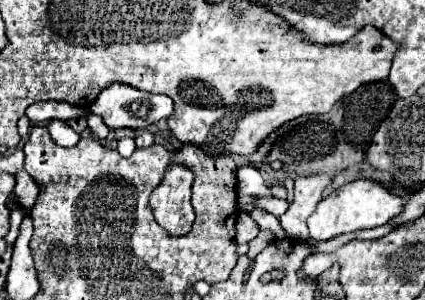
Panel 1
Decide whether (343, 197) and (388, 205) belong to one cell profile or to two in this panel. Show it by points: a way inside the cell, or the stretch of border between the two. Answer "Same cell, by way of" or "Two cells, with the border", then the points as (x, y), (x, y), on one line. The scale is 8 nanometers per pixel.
Same cell, by way of (365, 207)

